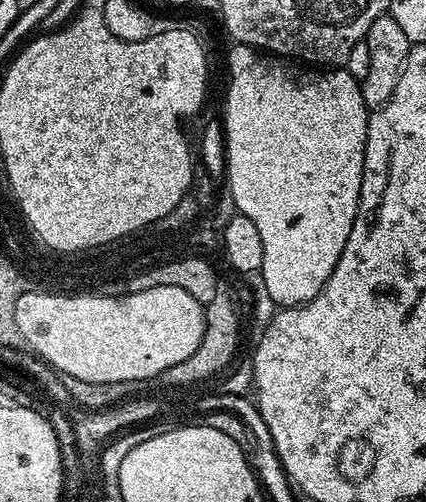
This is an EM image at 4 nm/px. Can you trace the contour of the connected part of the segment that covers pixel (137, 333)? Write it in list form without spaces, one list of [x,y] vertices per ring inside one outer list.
[[[169,286],[147,288],[116,298],[44,296],[34,290],[16,302],[16,323],[25,343],[53,370],[69,379],[139,384],[147,378],[155,380],[168,368],[194,355],[204,334],[204,312],[205,307],[189,292]]]

